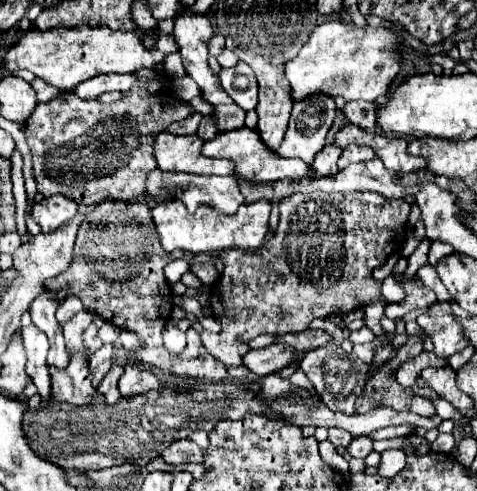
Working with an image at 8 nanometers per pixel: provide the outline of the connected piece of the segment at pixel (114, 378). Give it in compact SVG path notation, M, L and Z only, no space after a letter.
M113 364L112 369L108 371L108 375L102 379L102 383L98 385L98 391L104 395L104 403L106 405L114 405L116 401L118 401L118 397L120 397L120 391L118 391L118 379L120 379L120 375L122 375L122 371L124 371L124 367L120 367L120 365Z

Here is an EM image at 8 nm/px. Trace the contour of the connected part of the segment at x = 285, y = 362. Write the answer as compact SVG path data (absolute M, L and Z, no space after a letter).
M274 343L268 347L260 347L260 349L250 349L244 359L242 365L256 377L266 377L272 373L278 373L280 369L288 367L292 361L298 361L298 353L290 347L284 347L284 343Z

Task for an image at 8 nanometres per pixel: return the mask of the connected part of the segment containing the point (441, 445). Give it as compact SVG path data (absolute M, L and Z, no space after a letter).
M440 433L438 439L432 443L432 451L438 451L438 453L450 453L454 447L454 437L452 435L446 435L446 433Z

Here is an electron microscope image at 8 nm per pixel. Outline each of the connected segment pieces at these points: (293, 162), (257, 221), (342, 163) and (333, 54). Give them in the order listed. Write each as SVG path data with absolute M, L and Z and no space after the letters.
M240 129L240 131L224 131L222 135L218 135L212 141L204 143L202 153L206 157L226 157L232 159L236 163L234 173L244 177L244 179L252 179L252 181L280 181L280 179L300 179L300 177L314 177L314 169L310 165L306 165L302 159L284 159L280 155L276 155L276 151L268 151L268 147L264 147L264 143L260 143L260 135L256 135L256 129Z
M176 199L176 201L156 205L152 209L152 217L160 233L160 243L164 251L170 253L174 249L182 249L196 255L196 253L214 253L214 251L232 249L232 247L248 249L248 251L258 249L268 233L270 209L272 209L272 203L260 199L258 203L240 205L234 215L224 215L222 211L216 211L216 207L208 207L208 205L200 205L194 213L190 213L186 205Z
M348 145L340 159L338 159L338 169L344 169L348 163L356 163L356 161L368 161L368 159L374 159L376 153L372 151L372 147L368 145Z
M330 19L318 25L300 53L286 63L294 101L302 101L312 93L342 95L346 101L378 101L388 93L394 79L400 77L404 33L406 29L400 23L390 23L390 27L358 27L354 23L348 25L340 19Z

